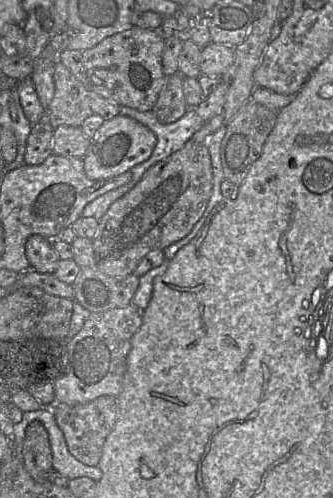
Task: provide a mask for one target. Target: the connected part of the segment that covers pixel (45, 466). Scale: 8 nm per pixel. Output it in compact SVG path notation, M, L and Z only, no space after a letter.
M33 421L26 428L21 458L34 480L48 481L48 473L53 470L52 451L48 431L41 422Z

